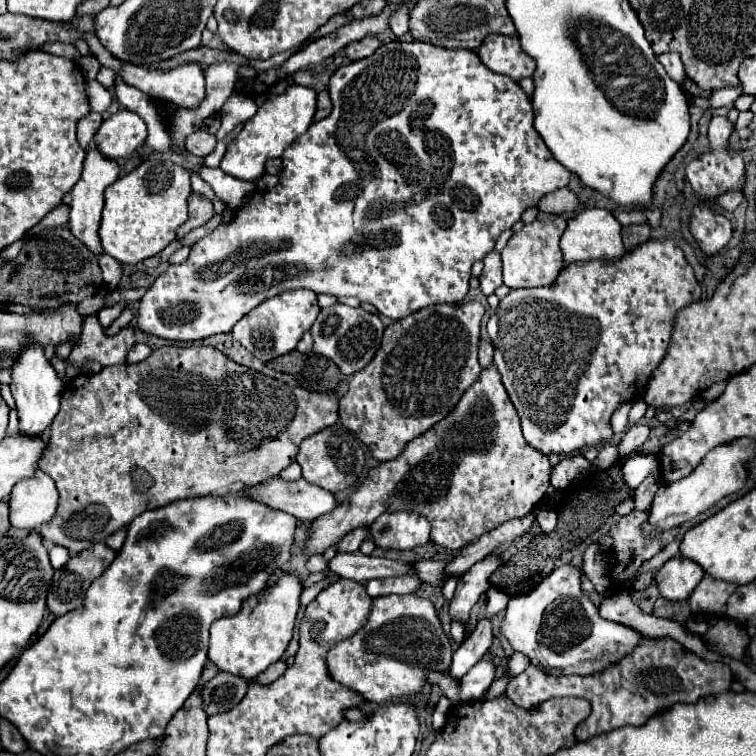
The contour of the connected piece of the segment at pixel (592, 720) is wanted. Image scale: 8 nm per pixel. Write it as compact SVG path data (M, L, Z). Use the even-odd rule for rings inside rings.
M671 638L643 640L629 656L625 656L617 666L601 674L591 676L551 676L543 674L539 666L529 666L523 674L515 676L507 686L507 696L521 708L535 708L549 698L585 698L591 702L591 714L583 720L575 736L579 740L589 740L597 734L611 732L623 726L643 726L651 716L671 708L677 702L697 702L703 696L731 692L733 674L725 662L705 662L697 656L685 654L681 644Z

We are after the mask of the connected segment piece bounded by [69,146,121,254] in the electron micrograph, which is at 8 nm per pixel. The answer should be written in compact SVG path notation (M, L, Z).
M91 146L87 150L85 156L85 164L83 164L83 174L79 178L79 182L73 186L71 190L71 220L69 220L69 228L73 232L75 238L79 238L93 254L101 252L101 242L99 242L99 222L101 222L101 210L103 210L103 192L109 184L113 184L119 178L119 164L117 162L107 162L107 158L99 158L99 150L95 150L95 146Z

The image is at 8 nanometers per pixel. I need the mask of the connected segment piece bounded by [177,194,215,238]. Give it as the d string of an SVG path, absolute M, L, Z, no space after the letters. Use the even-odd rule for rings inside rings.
M191 194L189 196L189 220L177 230L177 238L183 238L189 230L193 230L197 226L203 226L213 216L215 216L213 204L199 194Z

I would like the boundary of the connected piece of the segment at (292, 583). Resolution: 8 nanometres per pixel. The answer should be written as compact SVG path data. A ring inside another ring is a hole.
M285 574L277 580L275 586L265 588L257 596L251 596L239 614L215 620L211 626L209 660L215 662L221 672L229 672L247 680L253 680L265 672L285 654L289 646L301 588L301 580L295 574Z

